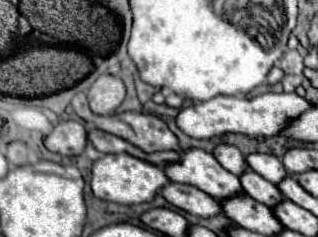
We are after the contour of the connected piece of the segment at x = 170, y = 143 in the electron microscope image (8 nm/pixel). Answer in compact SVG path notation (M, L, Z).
M84 93L74 95L72 109L76 111L80 119L94 123L98 129L110 135L118 135L126 139L128 143L136 145L144 153L156 153L156 151L166 151L166 149L180 151L176 135L156 115L132 113L132 111L126 111L122 115L96 115L90 111L88 99Z

